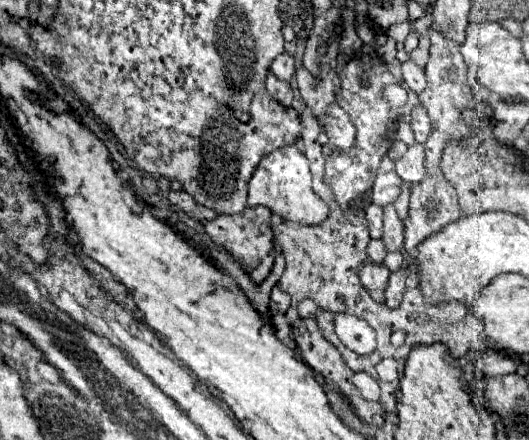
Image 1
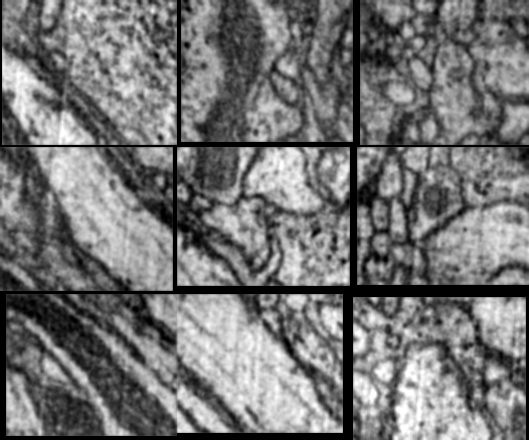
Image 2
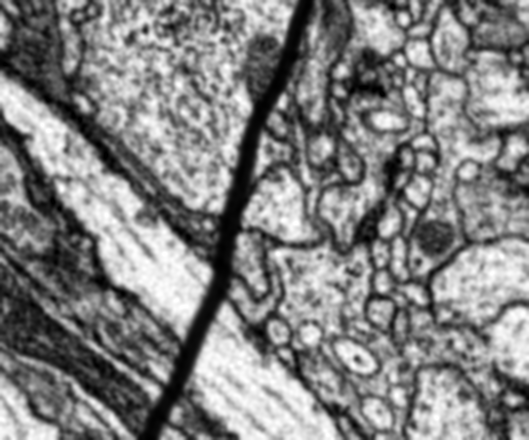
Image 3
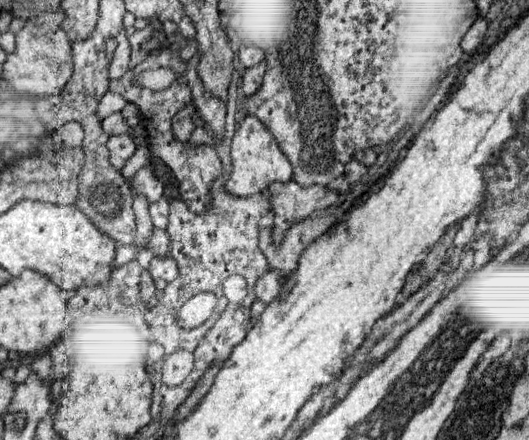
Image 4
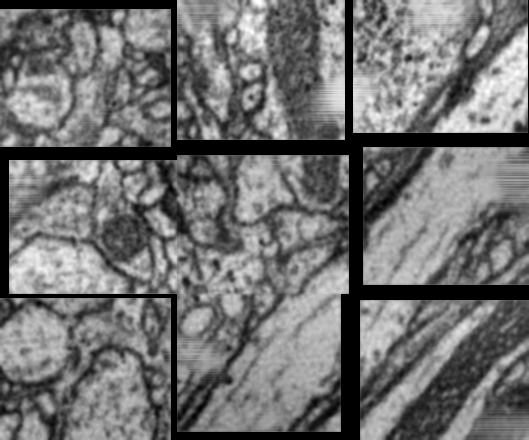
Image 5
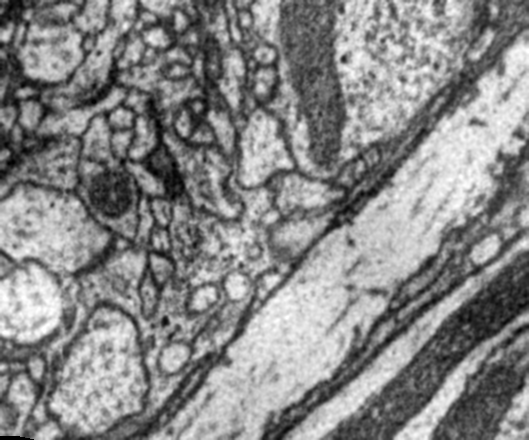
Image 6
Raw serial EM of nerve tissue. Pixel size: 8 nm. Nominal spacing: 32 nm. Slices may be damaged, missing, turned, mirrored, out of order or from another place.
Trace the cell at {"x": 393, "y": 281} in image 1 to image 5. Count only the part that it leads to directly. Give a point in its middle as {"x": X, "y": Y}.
{"x": 151, "y": 321}

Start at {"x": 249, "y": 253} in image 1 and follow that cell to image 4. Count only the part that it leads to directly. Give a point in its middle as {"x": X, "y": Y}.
{"x": 290, "y": 203}

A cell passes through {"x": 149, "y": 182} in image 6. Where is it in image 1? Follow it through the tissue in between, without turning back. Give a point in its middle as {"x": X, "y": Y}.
{"x": 387, "y": 186}

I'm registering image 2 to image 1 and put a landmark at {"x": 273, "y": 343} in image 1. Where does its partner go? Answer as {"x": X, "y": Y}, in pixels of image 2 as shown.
{"x": 263, "y": 336}

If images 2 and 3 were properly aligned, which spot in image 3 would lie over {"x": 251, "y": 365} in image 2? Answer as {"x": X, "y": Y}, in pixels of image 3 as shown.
{"x": 266, "y": 401}

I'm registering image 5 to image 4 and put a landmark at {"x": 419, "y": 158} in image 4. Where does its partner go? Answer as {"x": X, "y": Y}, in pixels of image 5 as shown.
{"x": 435, "y": 169}

